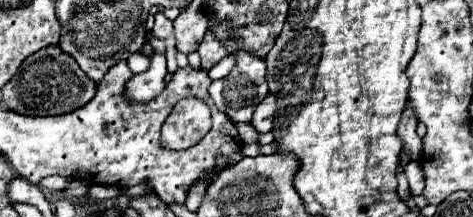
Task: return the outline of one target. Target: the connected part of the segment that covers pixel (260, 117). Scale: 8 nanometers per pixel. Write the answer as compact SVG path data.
M266 96L260 104L258 104L258 108L254 110L254 114L252 114L252 126L254 126L254 130L256 132L270 132L272 130L272 122L274 122L274 96Z

